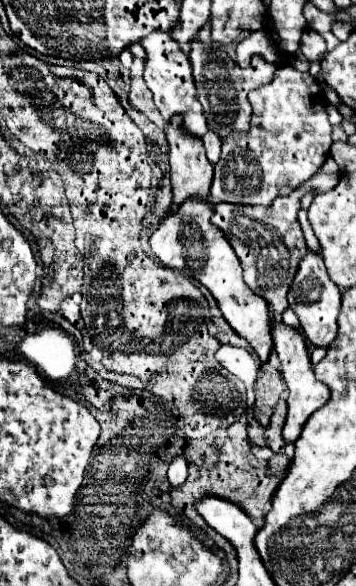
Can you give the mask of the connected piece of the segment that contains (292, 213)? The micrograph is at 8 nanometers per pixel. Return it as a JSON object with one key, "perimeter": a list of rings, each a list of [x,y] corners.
{"perimeter":[[[321,171],[299,188],[295,188],[291,194],[275,198],[275,202],[269,208],[215,204],[215,214],[213,214],[211,222],[223,230],[225,238],[235,248],[235,252],[241,260],[241,266],[243,266],[245,284],[255,294],[265,298],[273,306],[273,312],[277,316],[289,306],[287,292],[289,292],[289,286],[297,272],[297,264],[307,252],[307,244],[305,244],[301,226],[297,222],[299,200],[307,192],[326,193],[335,188],[337,182],[339,182],[339,174],[327,174]]]}

